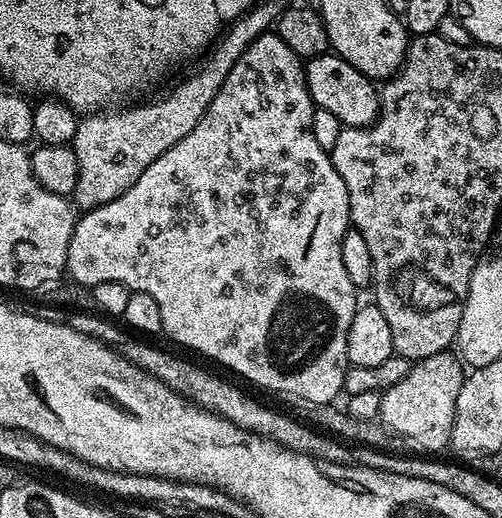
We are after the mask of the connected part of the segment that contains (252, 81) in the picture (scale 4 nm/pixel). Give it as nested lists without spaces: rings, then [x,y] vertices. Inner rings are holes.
[[[274,33],[258,35],[249,45],[249,49],[245,49],[245,53],[241,53],[237,65],[233,65],[233,69],[229,69],[229,77],[225,77],[217,97],[213,97],[209,109],[205,109],[205,117],[201,117],[201,121],[197,121],[197,125],[193,125],[193,130],[185,137],[181,137],[181,141],[177,141],[177,145],[173,145],[173,149],[161,153],[161,157],[157,157],[157,161],[153,161],[153,165],[149,165],[149,169],[145,169],[145,173],[141,173],[141,177],[137,177],[134,185],[125,193],[121,193],[121,197],[117,197],[100,207],[95,207],[91,211],[83,211],[76,218],[73,237],[69,241],[66,274],[71,274],[69,276],[74,282],[90,289],[100,285],[102,282],[113,281],[125,285],[130,292],[144,291],[149,293],[149,297],[153,297],[153,301],[157,301],[157,309],[161,309],[161,325],[163,326],[162,334],[164,336],[168,335],[173,342],[180,343],[181,346],[188,347],[191,351],[200,351],[201,354],[208,355],[211,359],[216,359],[221,366],[228,367],[231,371],[236,371],[240,375],[240,377],[238,376],[240,380],[248,379],[249,382],[256,383],[257,386],[264,387],[267,391],[276,391],[279,395],[292,395],[295,399],[304,399],[304,404],[307,405],[334,404],[338,400],[335,398],[341,395],[343,391],[343,378],[349,366],[347,362],[347,342],[349,341],[349,325],[353,325],[353,317],[357,306],[357,300],[355,300],[357,289],[353,285],[353,281],[349,281],[349,273],[345,273],[345,265],[341,262],[341,241],[351,227],[349,193],[345,189],[345,181],[341,177],[341,173],[337,173],[337,169],[331,164],[330,154],[325,149],[321,149],[321,145],[317,145],[317,137],[313,137],[311,126],[313,125],[315,108],[315,102],[311,100],[311,94],[307,88],[307,72],[304,60],[300,59],[297,53],[293,53],[293,49],[289,49],[289,45],[285,45],[285,41],[281,41],[279,35]]]

